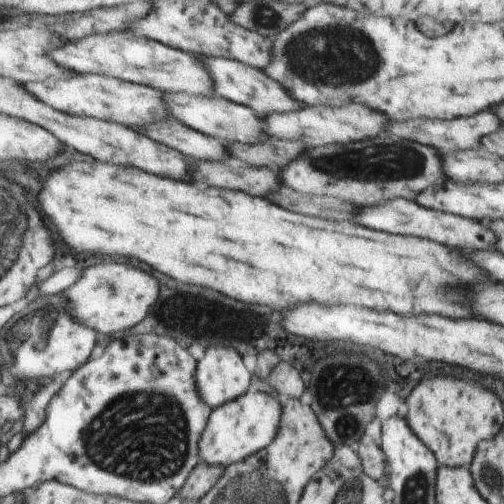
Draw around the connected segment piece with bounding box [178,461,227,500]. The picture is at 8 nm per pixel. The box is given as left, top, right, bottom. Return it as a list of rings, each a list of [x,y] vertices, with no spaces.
[[[202,461],[189,474],[185,486],[178,495],[185,499],[200,500],[218,482],[226,467],[224,465],[211,465]]]

